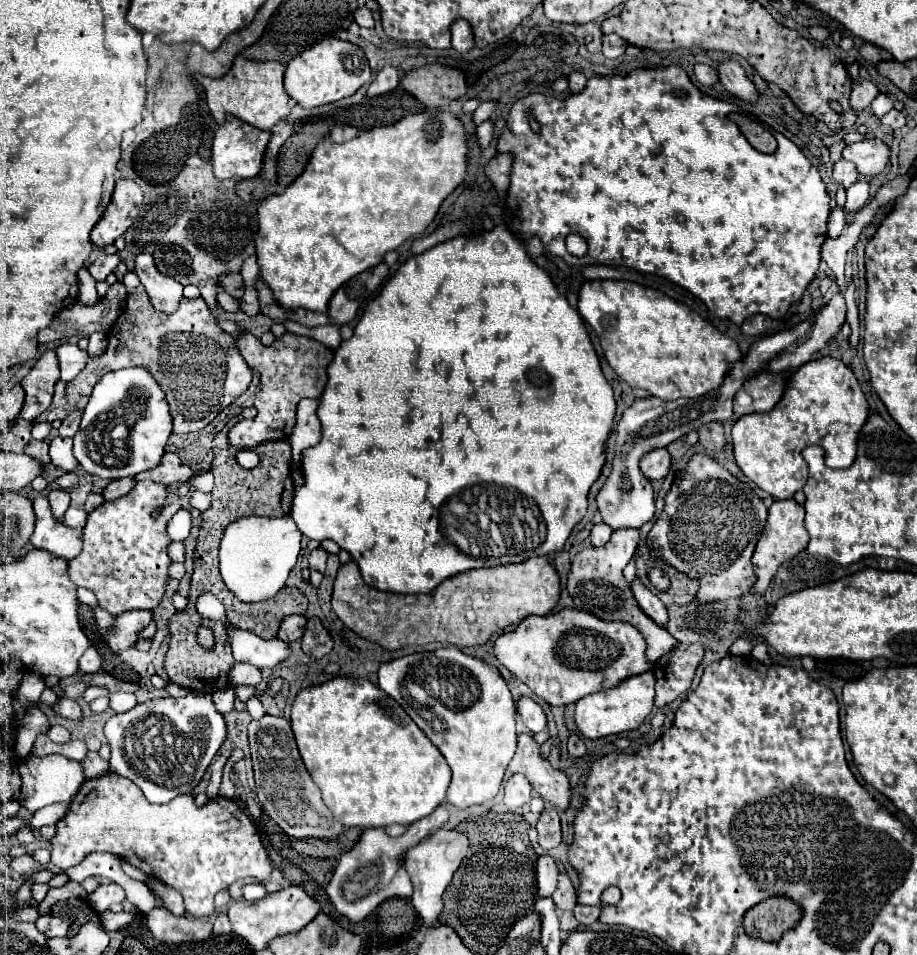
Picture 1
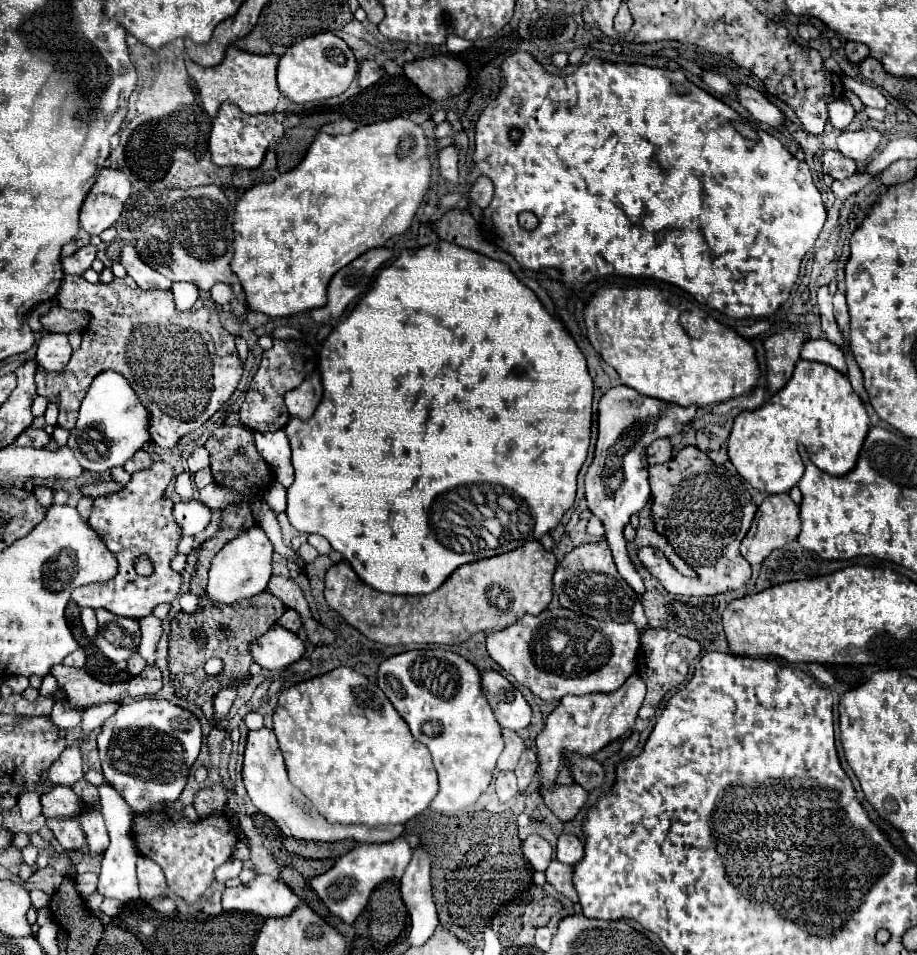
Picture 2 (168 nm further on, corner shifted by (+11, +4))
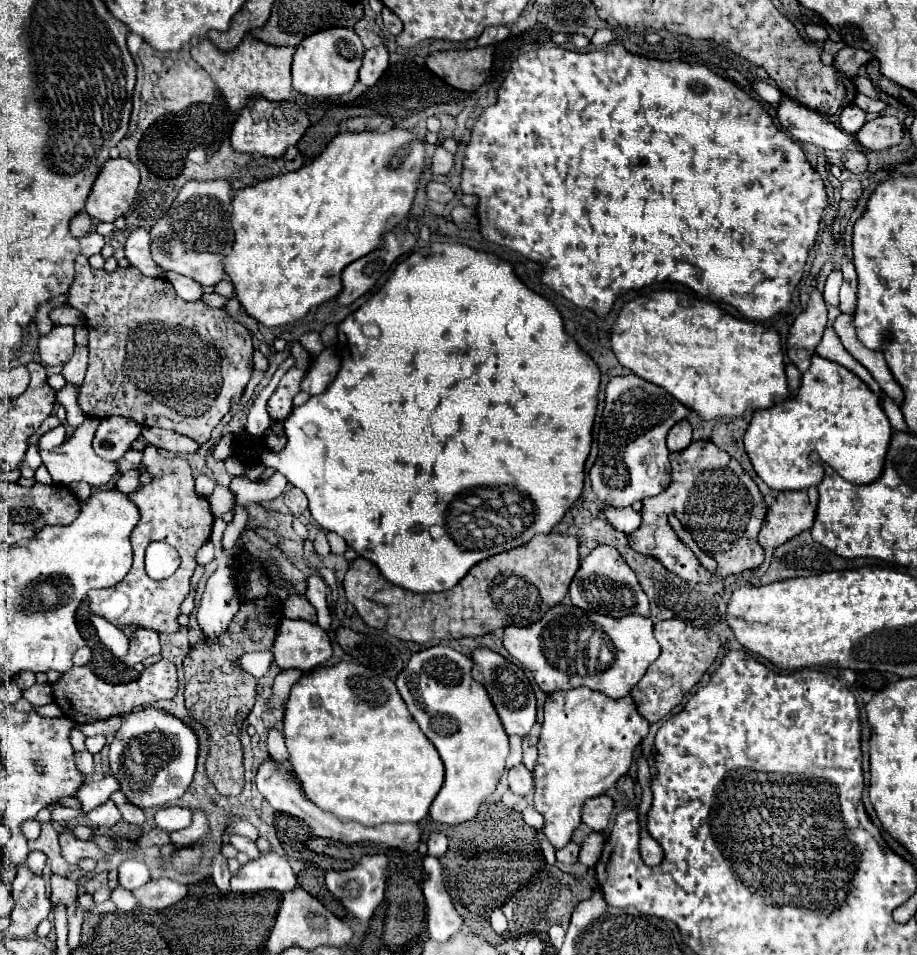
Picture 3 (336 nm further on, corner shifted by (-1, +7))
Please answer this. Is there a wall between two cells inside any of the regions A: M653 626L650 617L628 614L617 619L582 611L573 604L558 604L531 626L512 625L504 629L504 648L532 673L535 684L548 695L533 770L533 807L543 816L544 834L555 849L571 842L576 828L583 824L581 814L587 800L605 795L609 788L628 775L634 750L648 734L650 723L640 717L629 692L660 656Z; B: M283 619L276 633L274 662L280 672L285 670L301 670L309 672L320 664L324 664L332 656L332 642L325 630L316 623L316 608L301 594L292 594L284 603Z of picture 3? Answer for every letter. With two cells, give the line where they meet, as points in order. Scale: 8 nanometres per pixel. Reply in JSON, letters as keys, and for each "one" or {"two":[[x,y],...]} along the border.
{"A":{"two":[[548,695],[579,685],[600,691],[609,697],[628,695]]},"B":{"two":[[283,617],[306,619],[309,622],[315,623]]}}

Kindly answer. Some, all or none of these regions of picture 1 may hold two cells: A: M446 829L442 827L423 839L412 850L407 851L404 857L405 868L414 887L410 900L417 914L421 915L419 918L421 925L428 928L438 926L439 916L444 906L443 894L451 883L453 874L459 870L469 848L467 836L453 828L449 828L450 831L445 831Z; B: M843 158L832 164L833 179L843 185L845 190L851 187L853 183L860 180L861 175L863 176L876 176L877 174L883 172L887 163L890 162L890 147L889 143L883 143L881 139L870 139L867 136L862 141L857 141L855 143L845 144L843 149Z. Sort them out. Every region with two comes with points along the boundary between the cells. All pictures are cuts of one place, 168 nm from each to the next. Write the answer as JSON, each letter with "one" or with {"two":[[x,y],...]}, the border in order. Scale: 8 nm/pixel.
{"A":"one","B":{"two":[[842,159],[850,160],[861,174]]}}

